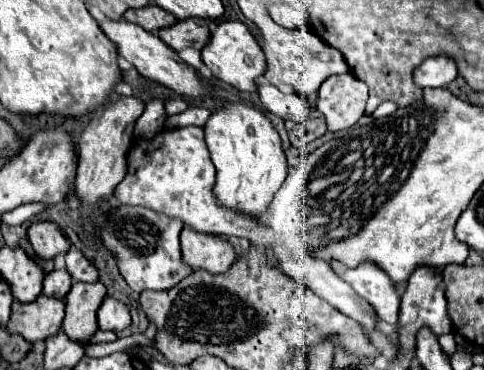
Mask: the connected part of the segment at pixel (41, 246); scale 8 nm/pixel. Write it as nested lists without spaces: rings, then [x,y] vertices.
[[[37,222],[31,224],[27,230],[29,242],[35,250],[35,254],[41,260],[53,260],[57,254],[65,254],[71,248],[71,242],[65,238],[65,234],[59,230],[55,222]]]

